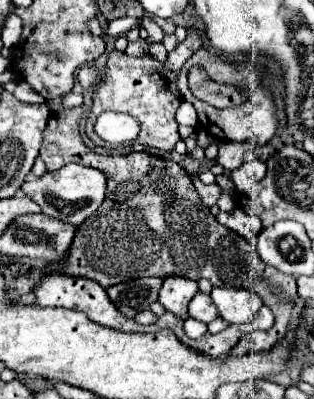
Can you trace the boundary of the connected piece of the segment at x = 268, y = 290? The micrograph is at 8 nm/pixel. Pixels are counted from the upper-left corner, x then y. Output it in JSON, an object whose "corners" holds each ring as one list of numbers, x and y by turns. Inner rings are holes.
{"corners":[[84,105,74,109,58,109,50,115,44,129,40,157,48,171,56,171,68,163,96,167,106,175,106,197,102,207,78,225,68,261,64,265,34,267,32,277,16,281,16,291,28,293,38,275,46,271,62,271,68,275,86,277,100,283,104,289,138,277,164,279,170,275,184,275,194,281,208,279,212,287,228,285,258,293,262,303,270,307,276,317,272,329,250,333,230,351,230,355,272,351,288,331,290,311,298,299,296,279,274,269,272,265,266,265,246,237,240,237,232,229,220,225,210,209,202,205,188,173,176,161,80,161,80,157,100,157,100,153,94,153,82,141,78,131,82,113]]}

